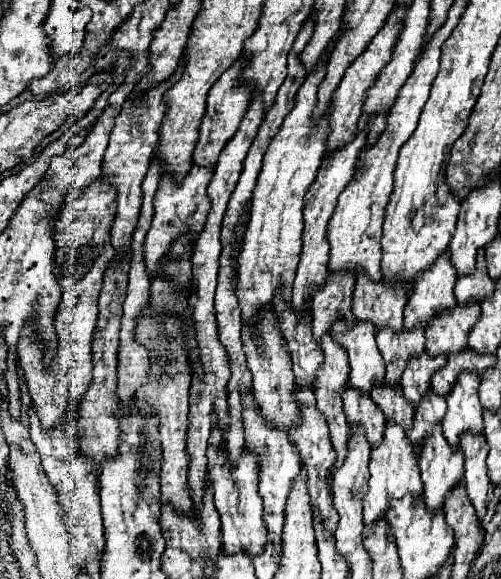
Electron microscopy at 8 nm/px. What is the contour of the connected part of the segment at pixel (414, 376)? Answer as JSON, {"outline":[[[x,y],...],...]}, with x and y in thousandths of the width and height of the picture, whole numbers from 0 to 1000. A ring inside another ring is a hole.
{"outline":[[[842,610],[838,617],[826,617],[802,651],[802,679],[806,689],[814,689],[826,703],[838,699],[838,693],[850,686],[862,658],[862,644],[882,637],[890,630],[894,617],[854,617]]]}

